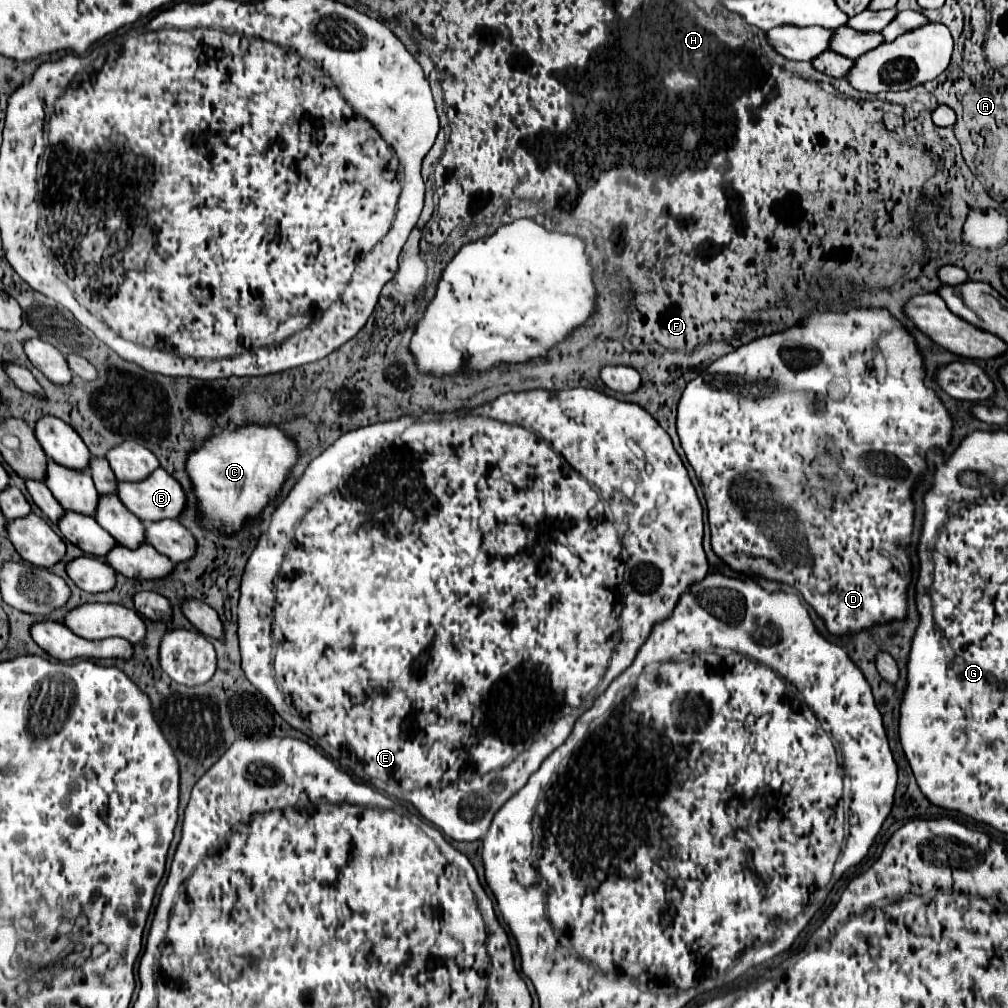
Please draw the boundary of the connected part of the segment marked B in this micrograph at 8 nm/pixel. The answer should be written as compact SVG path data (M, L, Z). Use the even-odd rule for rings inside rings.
M157 469L151 477L139 483L119 483L117 495L123 505L145 523L179 519L187 505L187 497L179 481L163 469Z

